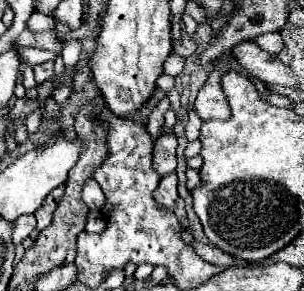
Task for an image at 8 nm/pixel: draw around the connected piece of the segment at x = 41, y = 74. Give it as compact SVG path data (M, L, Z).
M48 60L48 62L42 62L42 64L34 66L34 76L36 76L38 84L44 84L46 80L50 80L54 76L54 62Z

